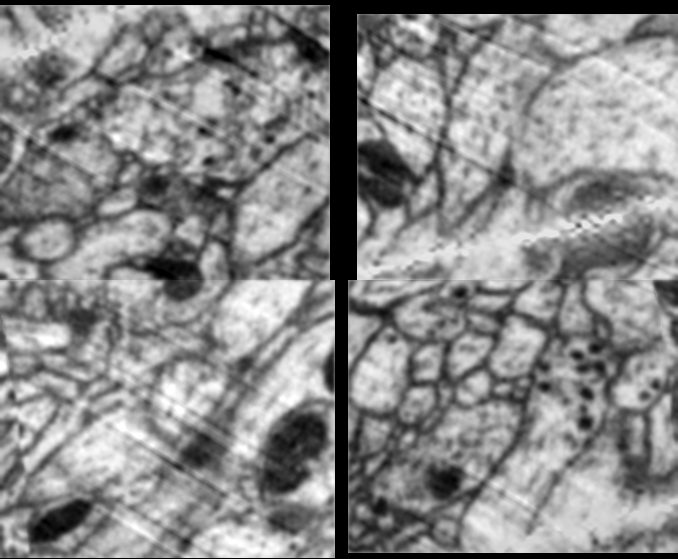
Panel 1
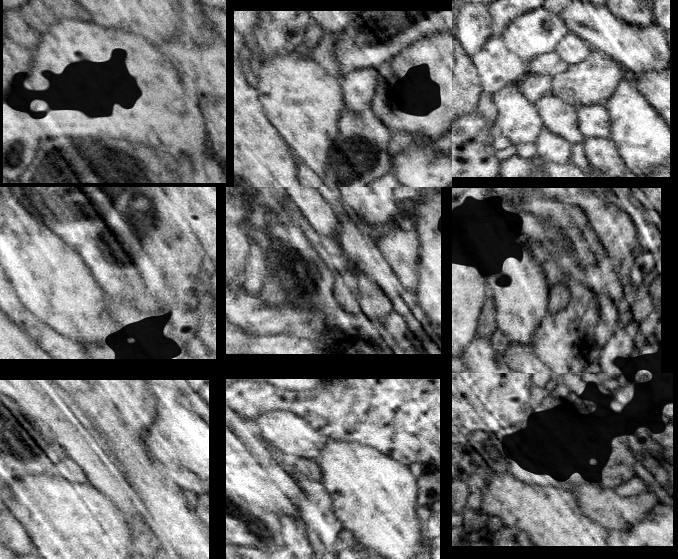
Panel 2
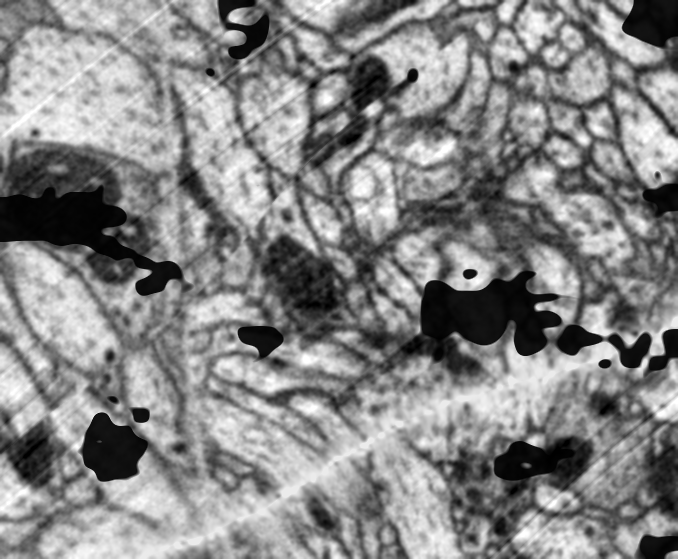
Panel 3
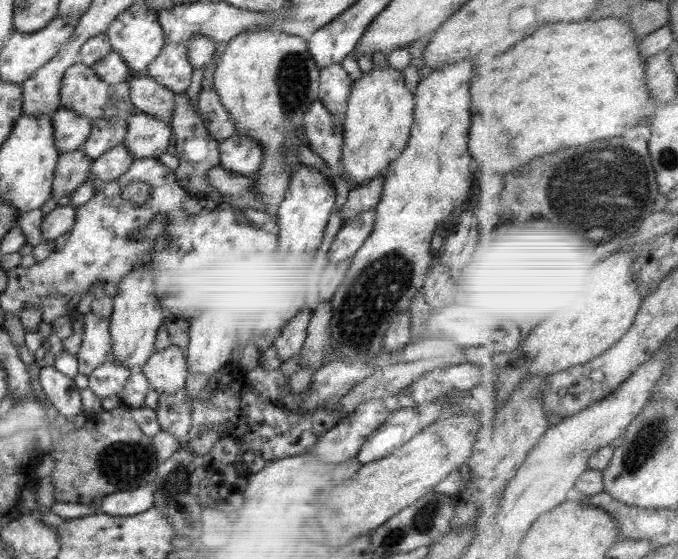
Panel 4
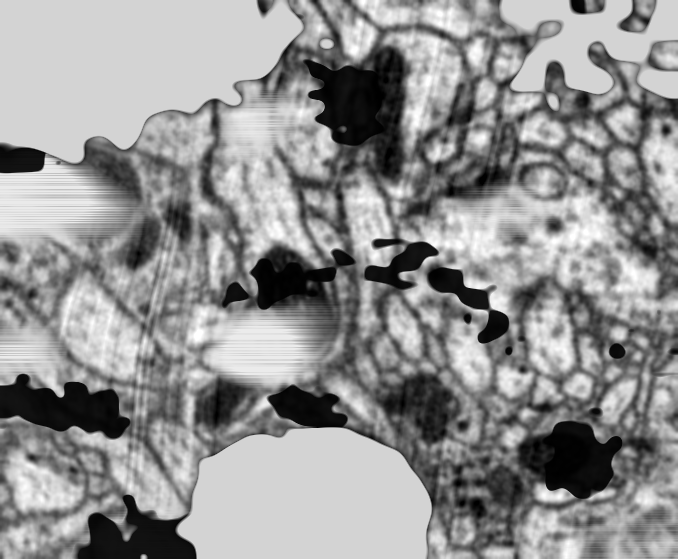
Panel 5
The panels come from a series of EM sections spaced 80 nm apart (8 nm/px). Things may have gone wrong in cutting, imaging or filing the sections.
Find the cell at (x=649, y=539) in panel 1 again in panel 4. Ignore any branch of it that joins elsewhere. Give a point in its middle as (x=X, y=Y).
(x=289, y=343)

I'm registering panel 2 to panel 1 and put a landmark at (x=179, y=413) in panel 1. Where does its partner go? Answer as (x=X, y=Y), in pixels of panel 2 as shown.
(x=119, y=399)

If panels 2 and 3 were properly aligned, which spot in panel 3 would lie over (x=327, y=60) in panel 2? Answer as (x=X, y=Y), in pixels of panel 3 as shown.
(x=304, y=56)

